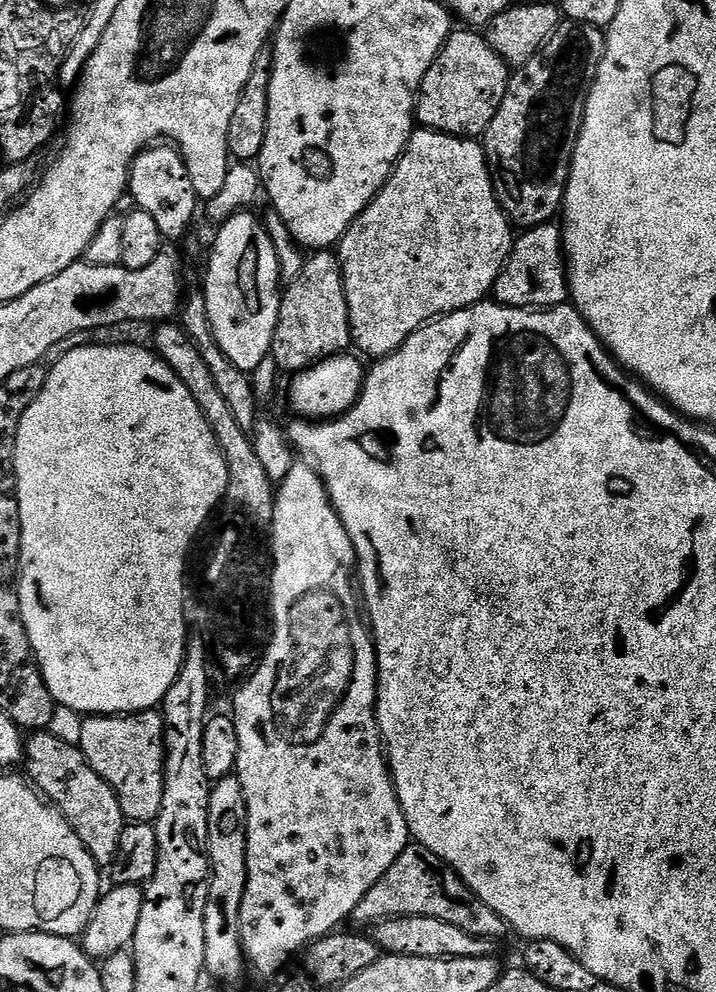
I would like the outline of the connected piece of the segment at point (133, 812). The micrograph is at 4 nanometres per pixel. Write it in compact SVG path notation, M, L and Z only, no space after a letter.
M159 711L118 716L85 715L79 745L86 762L114 790L125 821L152 824L162 810L164 793L164 717Z

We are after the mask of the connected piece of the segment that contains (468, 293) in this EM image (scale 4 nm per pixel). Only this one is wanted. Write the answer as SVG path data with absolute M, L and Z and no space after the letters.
M413 131L408 145L404 147L404 153L401 154L396 167L392 169L392 175L388 177L388 181L380 189L380 193L370 201L364 213L350 225L347 234L340 239L338 245L340 269L344 275L344 289L355 347L360 347L366 355L372 356L371 358L388 356L391 352L400 349L406 342L406 338L410 338L410 334L414 334L425 324L441 316L447 316L450 312L469 308L471 304L481 303L487 297L484 295L487 292L489 295L495 289L496 279L504 268L504 263L508 261L508 255L512 253L513 243L514 228L507 214L500 209L500 203L492 185L492 175L488 169L488 160L484 156L483 143L476 138L448 136L445 132Z

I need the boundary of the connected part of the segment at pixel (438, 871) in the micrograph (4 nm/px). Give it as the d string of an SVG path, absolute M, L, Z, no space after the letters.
M415 842L409 843L402 854L398 854L394 866L390 866L390 870L386 870L370 890L366 890L366 898L358 902L350 920L351 923L375 926L391 916L438 918L450 922L450 926L458 926L458 930L466 930L466 934L497 942L503 941L503 936L510 932L508 923L490 910L482 898L475 896L470 886L466 886L464 879L445 860Z

